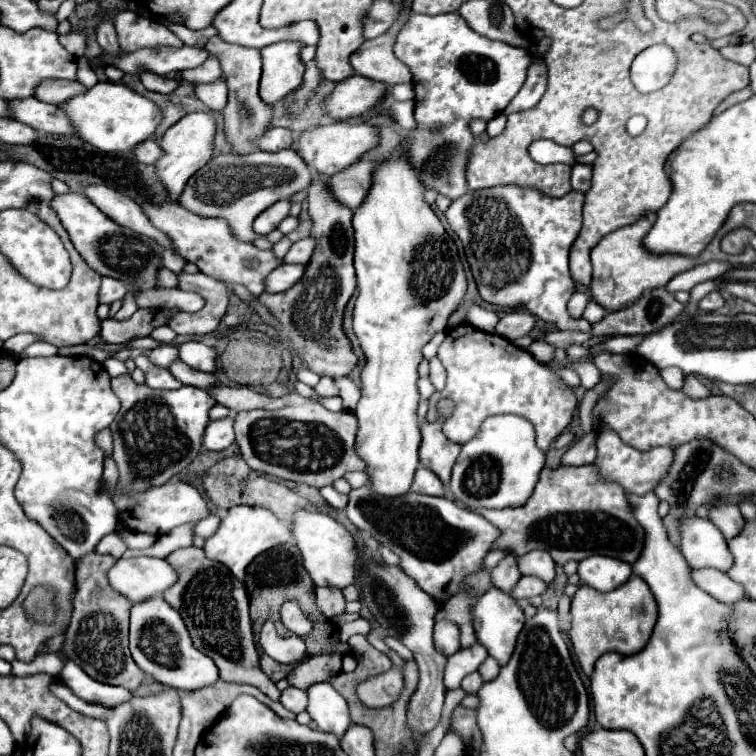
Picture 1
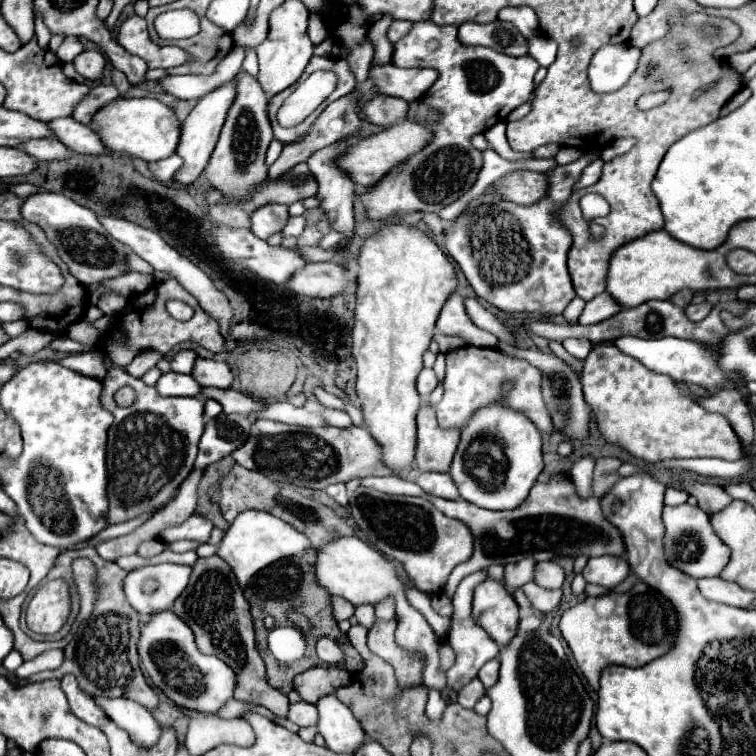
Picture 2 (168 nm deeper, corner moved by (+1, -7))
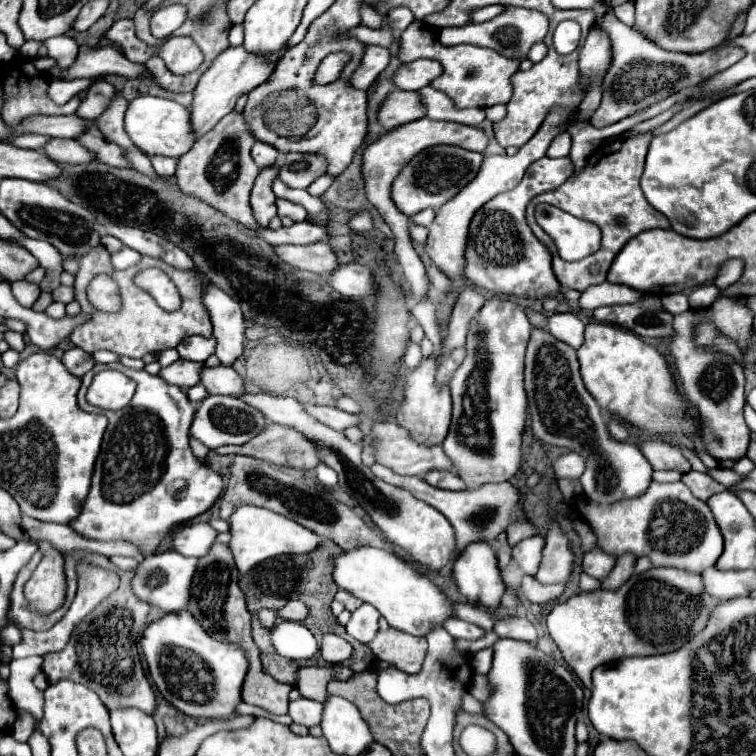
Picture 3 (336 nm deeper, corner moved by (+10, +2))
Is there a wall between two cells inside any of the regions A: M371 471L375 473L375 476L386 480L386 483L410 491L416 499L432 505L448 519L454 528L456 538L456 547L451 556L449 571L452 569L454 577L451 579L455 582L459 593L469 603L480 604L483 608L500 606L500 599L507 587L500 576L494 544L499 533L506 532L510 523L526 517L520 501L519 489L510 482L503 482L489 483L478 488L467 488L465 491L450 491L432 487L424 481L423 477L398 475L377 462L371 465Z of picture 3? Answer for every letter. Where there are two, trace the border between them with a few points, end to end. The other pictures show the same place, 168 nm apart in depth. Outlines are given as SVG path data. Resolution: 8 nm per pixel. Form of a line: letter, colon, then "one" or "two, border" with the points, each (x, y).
A: two, border (493, 545), (484, 539), (468, 542), (452, 560)

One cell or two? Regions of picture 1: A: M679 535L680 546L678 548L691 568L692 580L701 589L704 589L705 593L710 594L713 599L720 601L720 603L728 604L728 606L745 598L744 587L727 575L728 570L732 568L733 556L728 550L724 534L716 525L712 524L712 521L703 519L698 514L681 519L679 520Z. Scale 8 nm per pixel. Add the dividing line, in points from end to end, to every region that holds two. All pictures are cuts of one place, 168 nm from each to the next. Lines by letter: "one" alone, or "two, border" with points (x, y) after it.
A: two, border (691, 570), (711, 567), (726, 572)

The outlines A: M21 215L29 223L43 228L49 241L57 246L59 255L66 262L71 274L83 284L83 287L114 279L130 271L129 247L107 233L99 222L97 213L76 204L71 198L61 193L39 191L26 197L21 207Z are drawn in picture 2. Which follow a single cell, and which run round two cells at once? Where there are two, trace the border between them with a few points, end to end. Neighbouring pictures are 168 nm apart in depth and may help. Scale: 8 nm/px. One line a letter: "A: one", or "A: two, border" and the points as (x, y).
A: one

